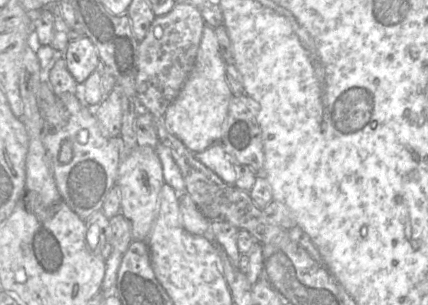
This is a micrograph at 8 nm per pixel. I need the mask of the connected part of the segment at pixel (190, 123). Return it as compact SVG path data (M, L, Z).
M205 24L195 63L177 97L167 107L164 121L172 134L192 152L202 152L221 142L232 92L226 81L226 63L222 59L214 28Z

